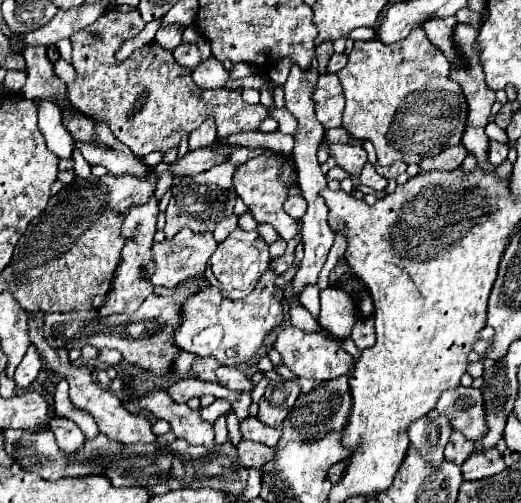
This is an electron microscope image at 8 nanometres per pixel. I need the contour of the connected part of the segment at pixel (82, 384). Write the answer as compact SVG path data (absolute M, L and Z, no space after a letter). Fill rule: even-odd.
M29 320L29 340L35 344L35 348L41 352L41 356L47 360L47 364L51 364L51 372L65 378L69 382L69 398L75 406L87 410L95 420L97 420L97 426L99 426L99 432L105 432L111 440L117 440L121 444L153 444L157 440L157 436L151 432L151 424L143 418L143 416L135 416L131 412L125 410L125 406L121 404L121 400L111 394L109 390L101 388L93 378L91 378L91 372L81 366L81 368L73 368L71 366L71 360L67 356L67 350L65 348L51 348L45 340L45 336L41 336L41 324L37 324L37 320Z

